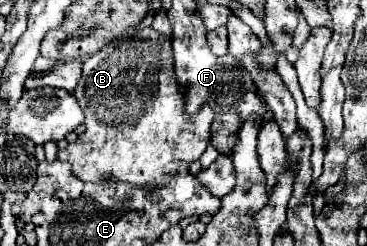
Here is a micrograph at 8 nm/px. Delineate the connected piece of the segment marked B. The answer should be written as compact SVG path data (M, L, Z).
M143 28L131 36L117 38L83 62L75 98L85 114L85 132L79 134L55 160L69 162L73 174L83 182L129 182L135 186L159 186L163 176L171 174L177 162L197 162L209 144L213 110L203 106L193 118L183 110L183 92L177 88L173 72L171 40L153 28Z

